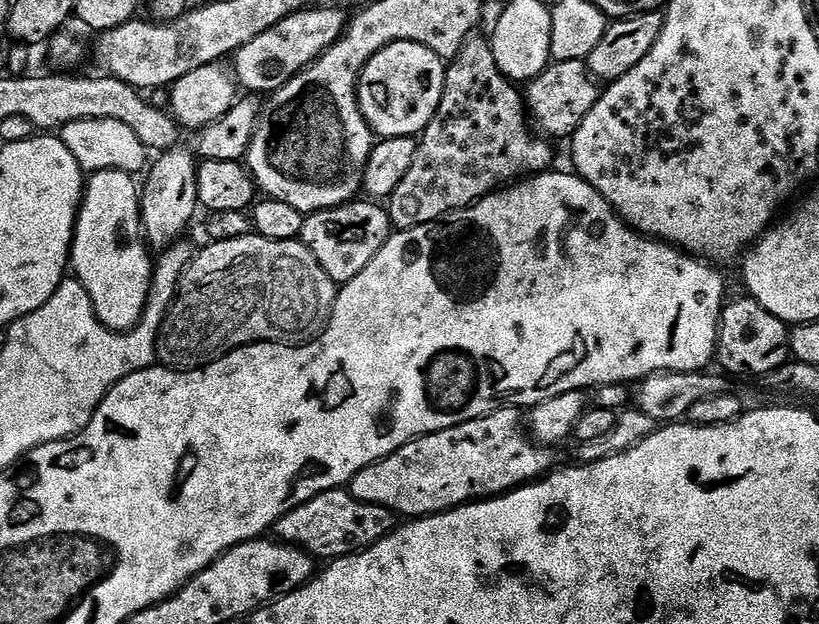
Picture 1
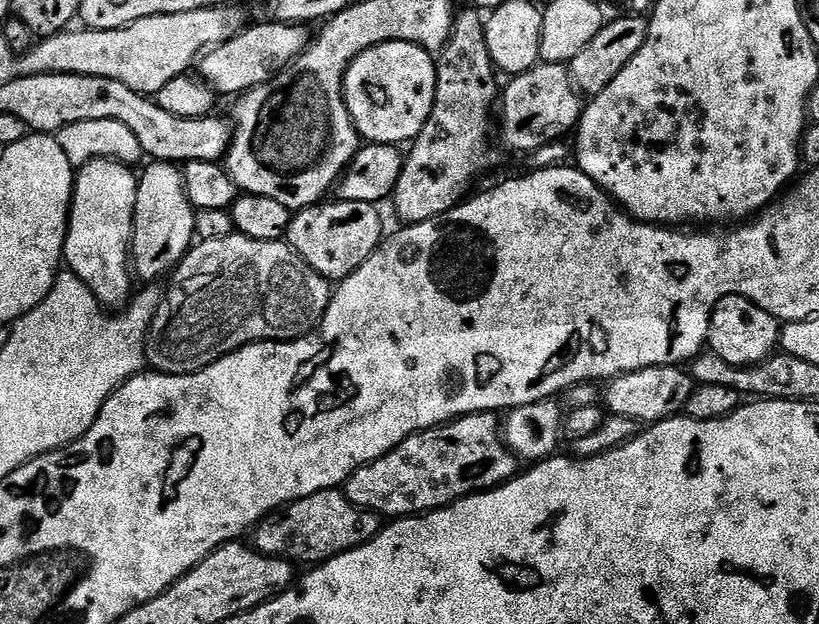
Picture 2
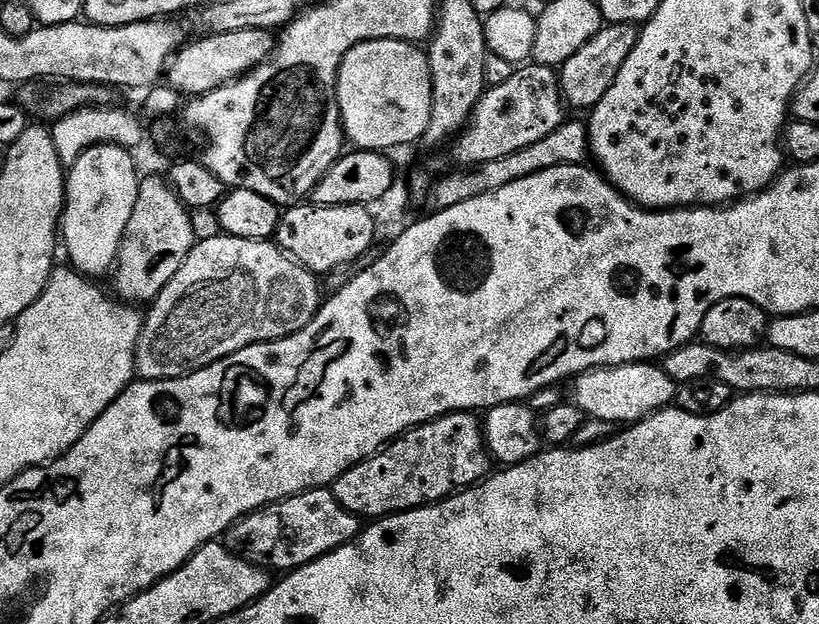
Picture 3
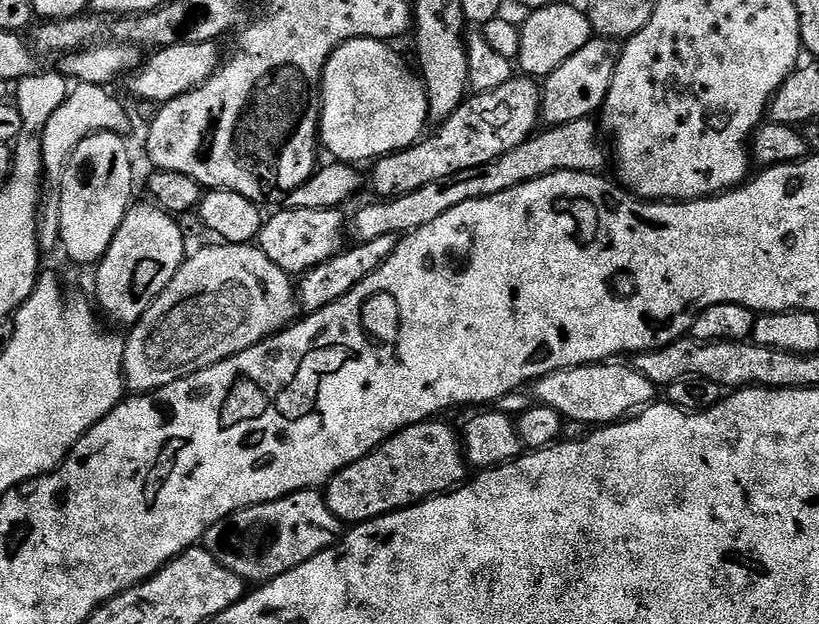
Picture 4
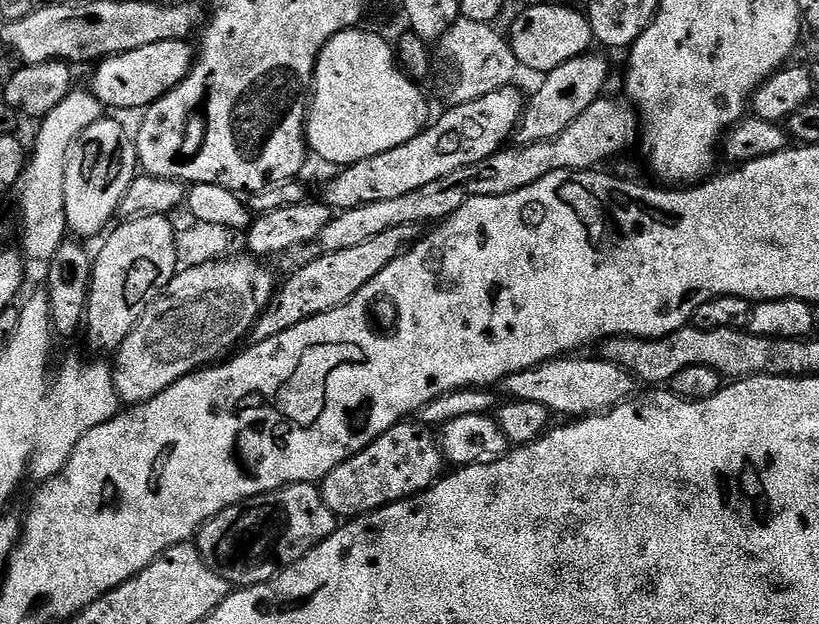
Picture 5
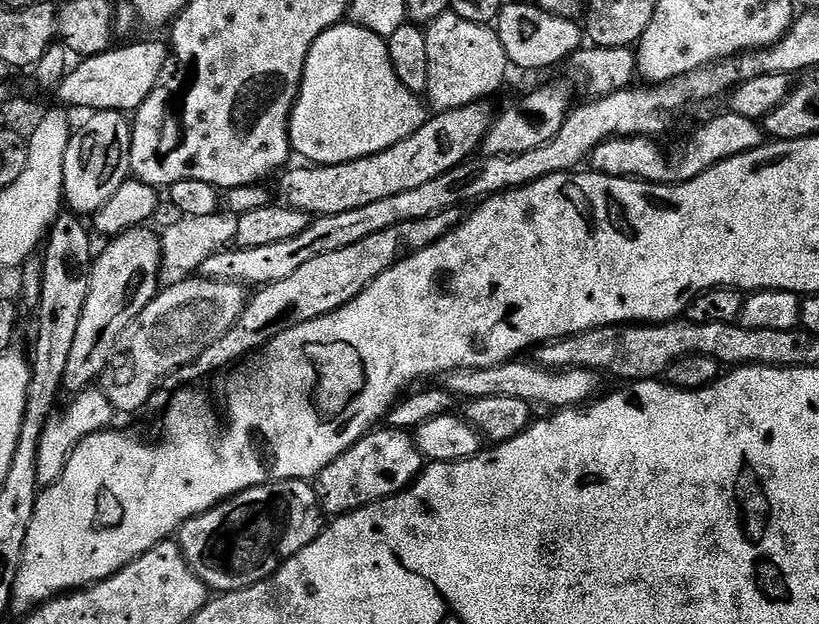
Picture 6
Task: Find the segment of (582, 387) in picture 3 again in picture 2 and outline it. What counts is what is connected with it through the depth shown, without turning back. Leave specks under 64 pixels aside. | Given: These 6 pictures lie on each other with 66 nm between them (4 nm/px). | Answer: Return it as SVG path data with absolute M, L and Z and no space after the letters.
M663 364L653 368L643 368L633 372L624 372L607 381L603 407L616 416L625 416L628 420L641 420L641 425L651 426L671 416L679 416L690 398L694 381L683 367L675 364Z

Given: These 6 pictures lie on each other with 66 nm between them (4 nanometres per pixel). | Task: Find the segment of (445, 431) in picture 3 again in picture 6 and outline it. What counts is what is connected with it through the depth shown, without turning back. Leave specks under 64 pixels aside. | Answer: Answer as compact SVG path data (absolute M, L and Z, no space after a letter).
M380 426L350 446L346 454L334 458L326 470L315 476L316 500L321 513L328 515L329 512L332 518L345 516L347 512L370 506L375 500L407 492L425 467L424 455L418 450L411 431Z

